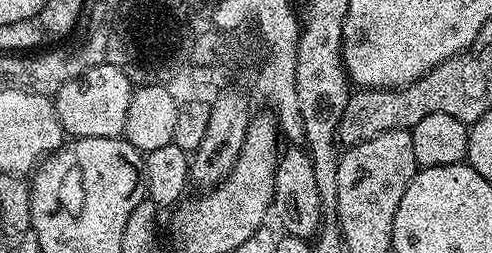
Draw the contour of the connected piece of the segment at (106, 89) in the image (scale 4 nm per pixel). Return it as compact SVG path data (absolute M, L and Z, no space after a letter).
M94 66L77 80L69 80L53 96L55 111L64 135L77 138L118 138L125 128L125 116L129 116L129 100L132 82L121 68Z

